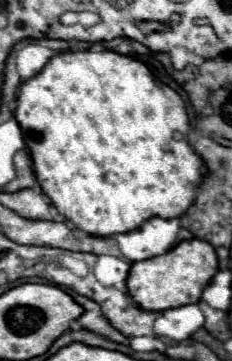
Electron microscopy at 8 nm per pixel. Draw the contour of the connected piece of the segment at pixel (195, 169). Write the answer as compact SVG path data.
M66 51L66 53L56 53L50 63L32 79L24 81L20 85L20 97L16 101L16 121L22 127L24 141L30 149L32 161L34 161L34 173L36 179L42 187L42 191L50 197L50 201L56 205L56 209L72 221L78 229L90 233L90 235L118 235L118 233L128 233L132 229L138 229L146 219L150 217L164 217L164 219L174 219L180 217L196 199L196 187L204 179L204 173L208 173L208 167L204 159L190 147L188 143L188 115L184 101L180 95L170 89L168 85L160 83L150 69L134 57L126 57L114 51Z

